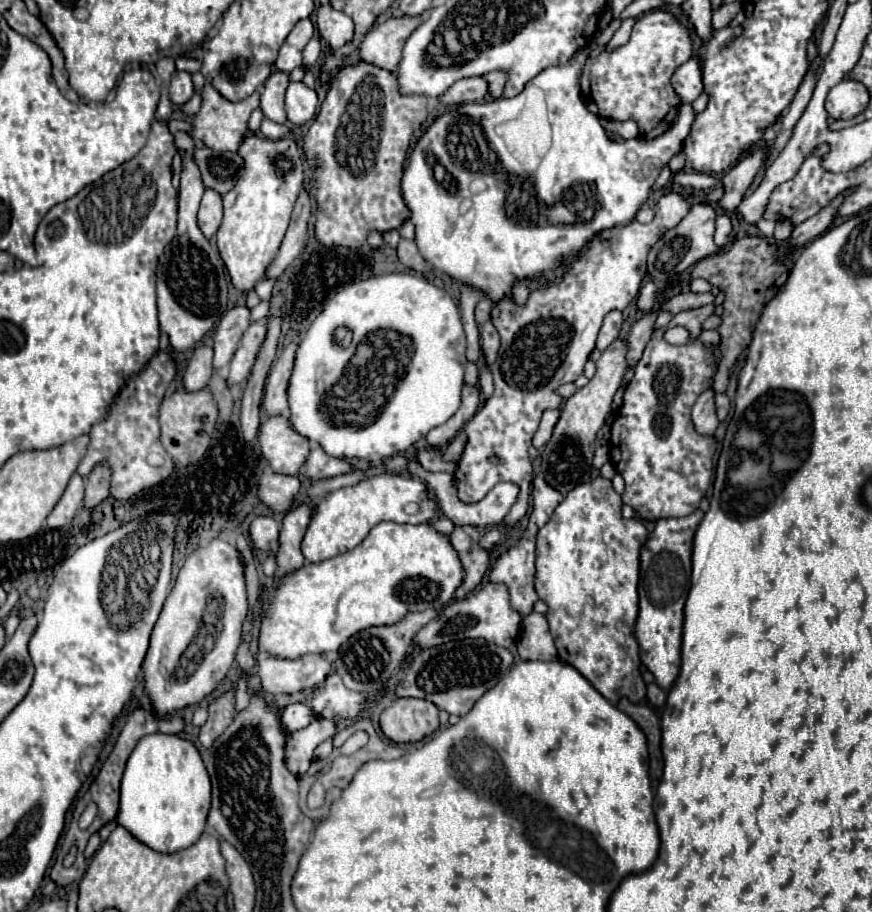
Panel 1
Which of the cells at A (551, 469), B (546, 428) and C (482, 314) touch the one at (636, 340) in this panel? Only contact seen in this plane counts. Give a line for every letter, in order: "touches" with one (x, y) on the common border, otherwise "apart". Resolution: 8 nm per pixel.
A: touches (627, 352)
B: apart
C: apart

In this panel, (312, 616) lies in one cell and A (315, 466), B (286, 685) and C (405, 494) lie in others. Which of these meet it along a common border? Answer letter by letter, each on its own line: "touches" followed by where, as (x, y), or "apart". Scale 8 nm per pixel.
A: apart
B: touches (294, 658)
C: touches (366, 536)

